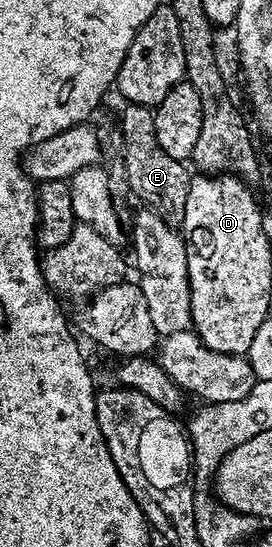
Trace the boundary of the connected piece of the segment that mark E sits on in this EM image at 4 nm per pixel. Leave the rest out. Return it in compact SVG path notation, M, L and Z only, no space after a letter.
M122 106L123 114L119 117L119 133L123 136L123 169L127 172L127 185L143 200L142 204L151 209L165 223L176 227L182 226L185 215L185 199L189 199L189 187L192 174L187 173L188 166L184 162L173 159L157 143L157 127L152 106Z

